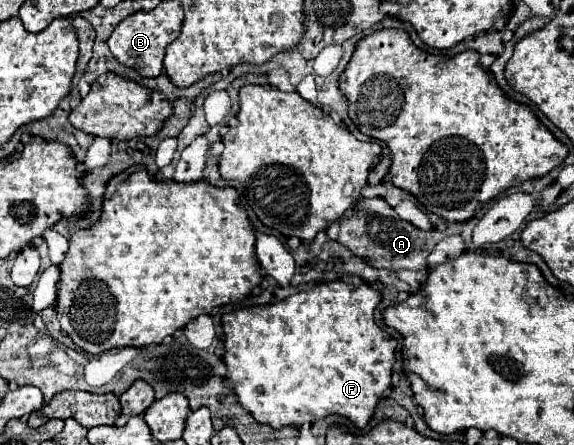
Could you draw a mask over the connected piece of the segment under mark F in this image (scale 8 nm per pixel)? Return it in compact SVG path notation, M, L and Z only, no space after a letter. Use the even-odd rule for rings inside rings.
M344 281L320 283L310 291L294 293L276 305L248 307L222 317L226 363L226 379L238 395L240 405L264 425L282 429L288 425L314 423L328 415L348 417L358 429L364 429L374 409L390 389L396 341L374 323L374 309L382 301L382 293L370 285L348 285Z

